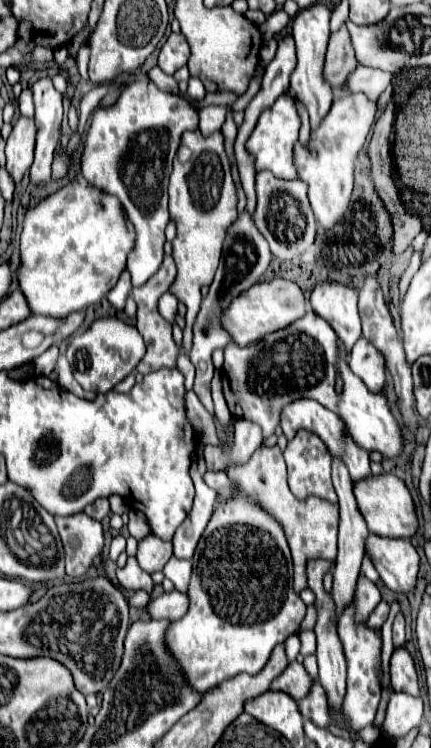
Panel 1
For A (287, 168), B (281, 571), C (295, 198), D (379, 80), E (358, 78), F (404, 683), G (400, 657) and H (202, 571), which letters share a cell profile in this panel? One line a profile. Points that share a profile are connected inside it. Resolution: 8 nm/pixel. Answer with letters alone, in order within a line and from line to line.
A
B H
C
D E
F G

